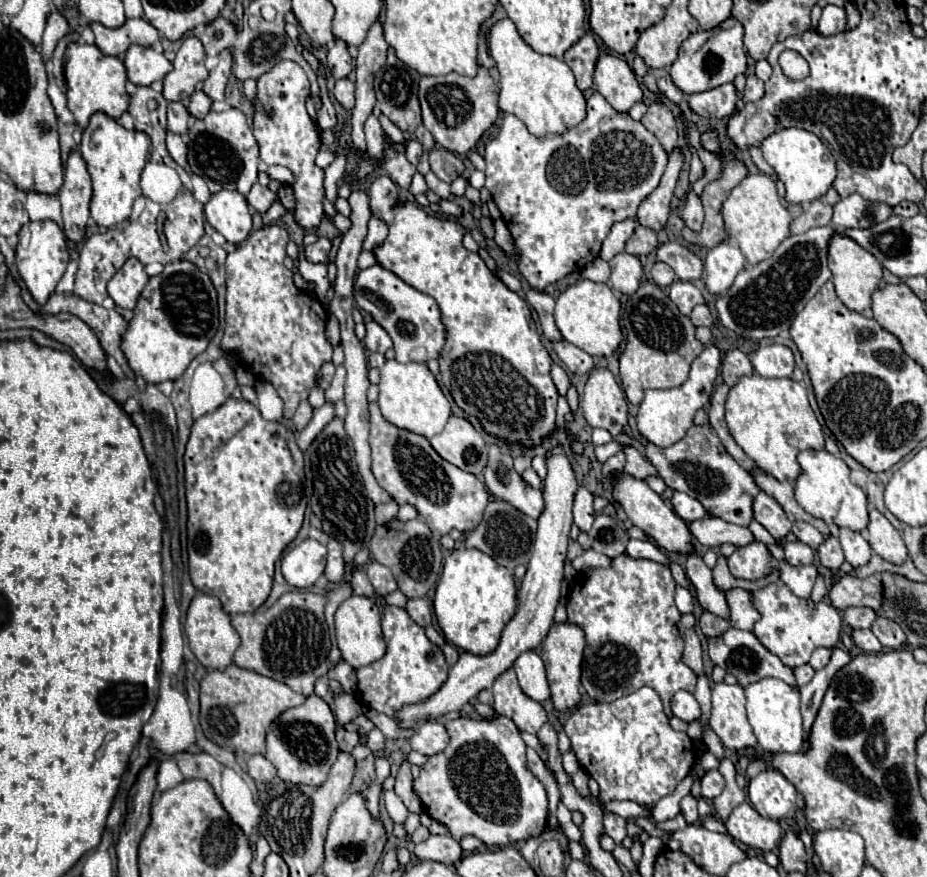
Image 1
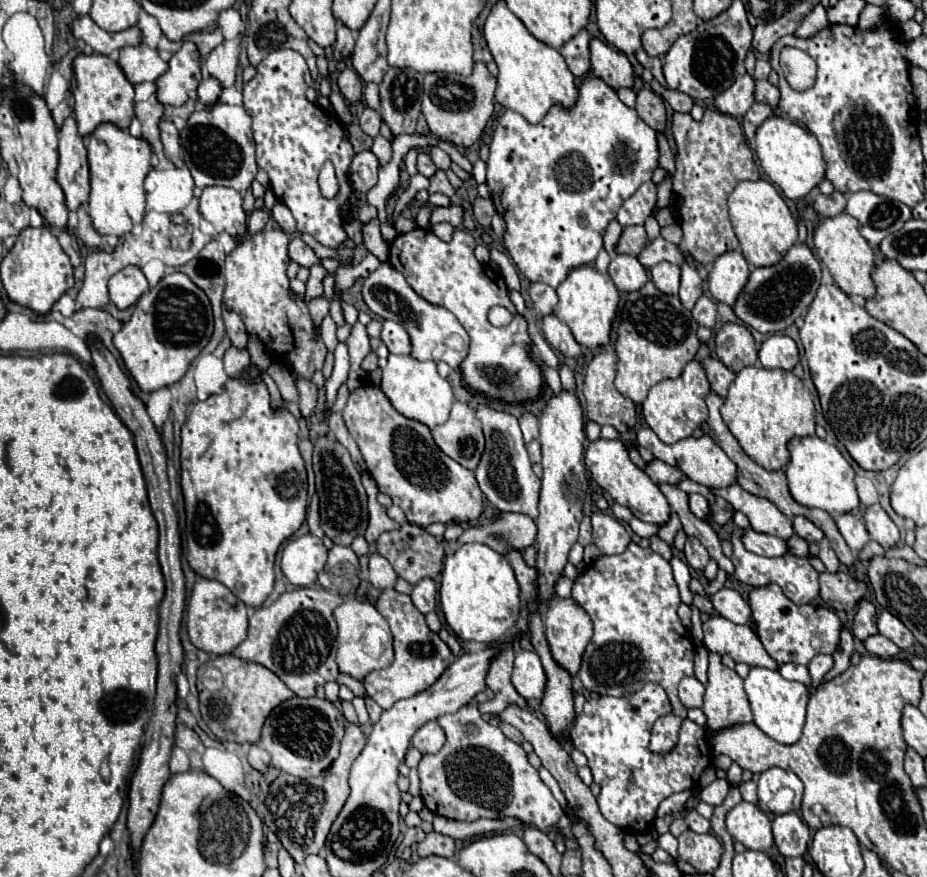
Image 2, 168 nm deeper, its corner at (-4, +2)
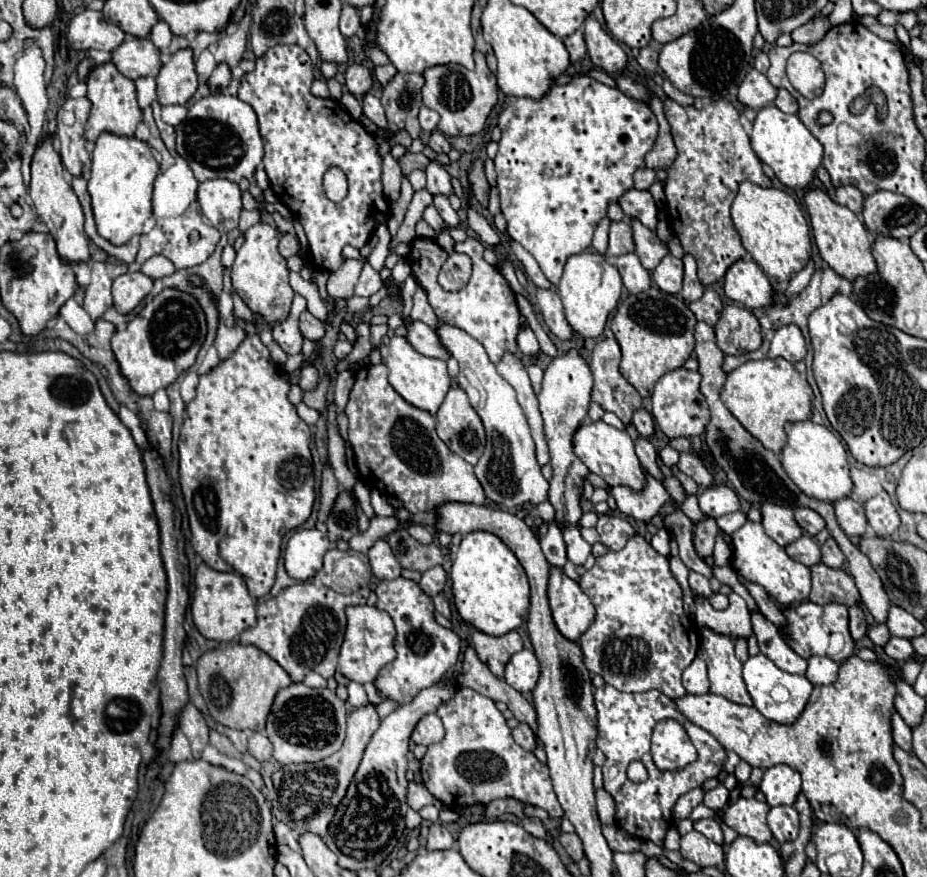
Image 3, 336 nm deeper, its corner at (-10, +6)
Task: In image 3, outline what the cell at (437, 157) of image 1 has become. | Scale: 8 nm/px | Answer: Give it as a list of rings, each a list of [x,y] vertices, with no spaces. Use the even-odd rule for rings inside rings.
[[[433,131],[433,133],[431,133],[429,147],[431,147],[435,153],[449,153],[449,151],[451,151],[449,141],[447,141],[447,139],[445,139],[445,135],[443,135],[443,133],[439,133],[439,131]]]

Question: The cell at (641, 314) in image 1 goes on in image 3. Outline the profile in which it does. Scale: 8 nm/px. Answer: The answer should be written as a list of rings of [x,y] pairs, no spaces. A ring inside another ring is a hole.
[[[651,285],[649,291],[645,293],[637,293],[637,295],[629,295],[617,309],[611,329],[621,345],[623,351],[623,361],[621,361],[621,375],[637,389],[637,393],[641,397],[651,397],[655,383],[669,371],[673,369],[681,369],[685,365],[685,361],[689,359],[689,355],[695,349],[695,325],[697,319],[693,315],[693,311],[687,307],[687,303],[679,297],[679,295],[669,295],[663,293],[657,285]]]

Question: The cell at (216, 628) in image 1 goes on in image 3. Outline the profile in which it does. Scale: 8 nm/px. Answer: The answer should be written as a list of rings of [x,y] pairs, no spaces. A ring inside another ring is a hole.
[[[205,563],[197,567],[195,573],[195,593],[191,601],[191,613],[193,613],[193,623],[199,629],[199,633],[207,639],[213,641],[223,641],[229,643],[235,637],[239,637],[245,629],[253,627],[257,623],[257,613],[255,613],[255,601],[247,593],[247,587],[243,579],[237,573],[221,573]]]

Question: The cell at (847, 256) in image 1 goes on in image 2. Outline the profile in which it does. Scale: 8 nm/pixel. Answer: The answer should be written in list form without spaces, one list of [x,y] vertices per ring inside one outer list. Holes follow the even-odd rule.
[[[847,213],[819,219],[813,227],[813,243],[815,243],[817,257],[829,269],[835,283],[847,295],[861,295],[865,299],[875,295],[875,285],[871,279],[871,269],[875,267],[875,255],[871,251],[869,243],[861,237],[861,233],[857,229],[857,219],[853,219]]]

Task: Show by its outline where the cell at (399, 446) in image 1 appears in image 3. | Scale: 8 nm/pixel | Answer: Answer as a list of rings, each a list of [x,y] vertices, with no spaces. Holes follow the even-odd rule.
[[[363,365],[355,373],[355,385],[345,407],[349,441],[355,451],[359,475],[381,491],[393,491],[409,513],[423,513],[445,503],[483,505],[485,493],[473,473],[473,465],[447,449],[435,433],[435,417],[409,405],[387,381],[387,367]]]

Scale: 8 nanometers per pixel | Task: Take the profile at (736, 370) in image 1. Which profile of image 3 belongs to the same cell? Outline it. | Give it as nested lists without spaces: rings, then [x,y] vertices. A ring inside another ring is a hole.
[[[725,305],[715,325],[717,347],[727,355],[743,355],[761,347],[761,327],[757,317],[739,305]]]

